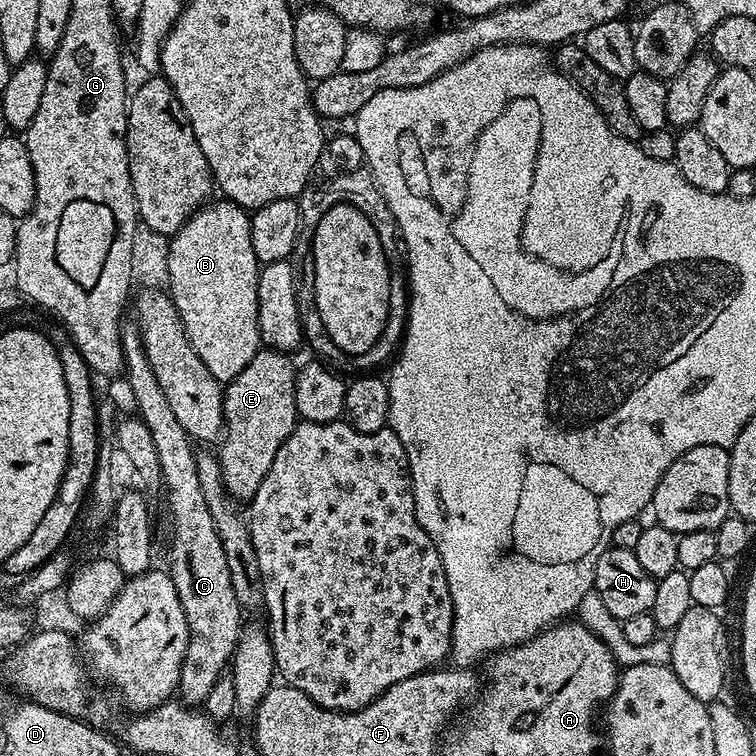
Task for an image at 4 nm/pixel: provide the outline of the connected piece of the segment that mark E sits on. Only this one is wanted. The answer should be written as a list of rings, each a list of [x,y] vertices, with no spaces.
[[[261,347],[259,352],[250,358],[250,366],[242,370],[234,379],[223,385],[224,390],[224,431],[219,441],[220,473],[218,479],[224,485],[225,492],[233,501],[251,502],[254,494],[258,494],[258,486],[262,486],[262,478],[270,474],[270,465],[278,455],[282,442],[290,438],[296,429],[296,374],[297,365],[292,365],[293,357],[287,352],[279,352],[273,348]]]

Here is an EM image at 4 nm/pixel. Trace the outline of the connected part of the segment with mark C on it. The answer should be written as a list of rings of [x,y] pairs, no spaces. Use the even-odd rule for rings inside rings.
[[[128,322],[121,327],[120,341],[124,355],[123,375],[128,378],[137,402],[136,412],[139,420],[153,435],[158,461],[161,466],[163,491],[168,492],[168,512],[172,515],[172,568],[170,575],[174,590],[182,602],[188,627],[186,658],[182,662],[178,696],[189,706],[203,705],[210,694],[214,682],[225,675],[232,656],[236,653],[236,643],[242,627],[242,609],[238,598],[234,598],[234,585],[230,582],[230,570],[226,567],[226,554],[222,542],[218,542],[218,530],[214,530],[214,518],[210,518],[210,506],[202,495],[204,480],[196,465],[196,452],[193,441],[182,430],[178,418],[150,370],[150,358],[142,346],[140,329]]]

